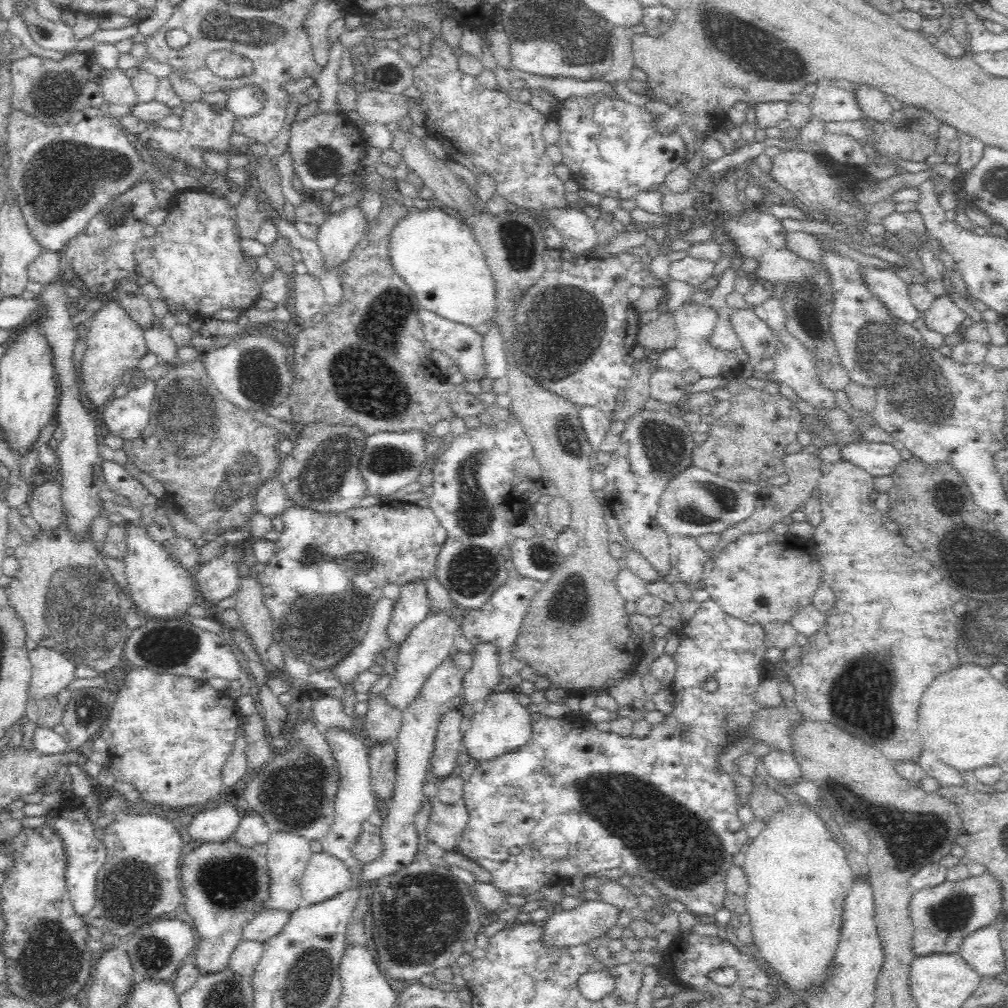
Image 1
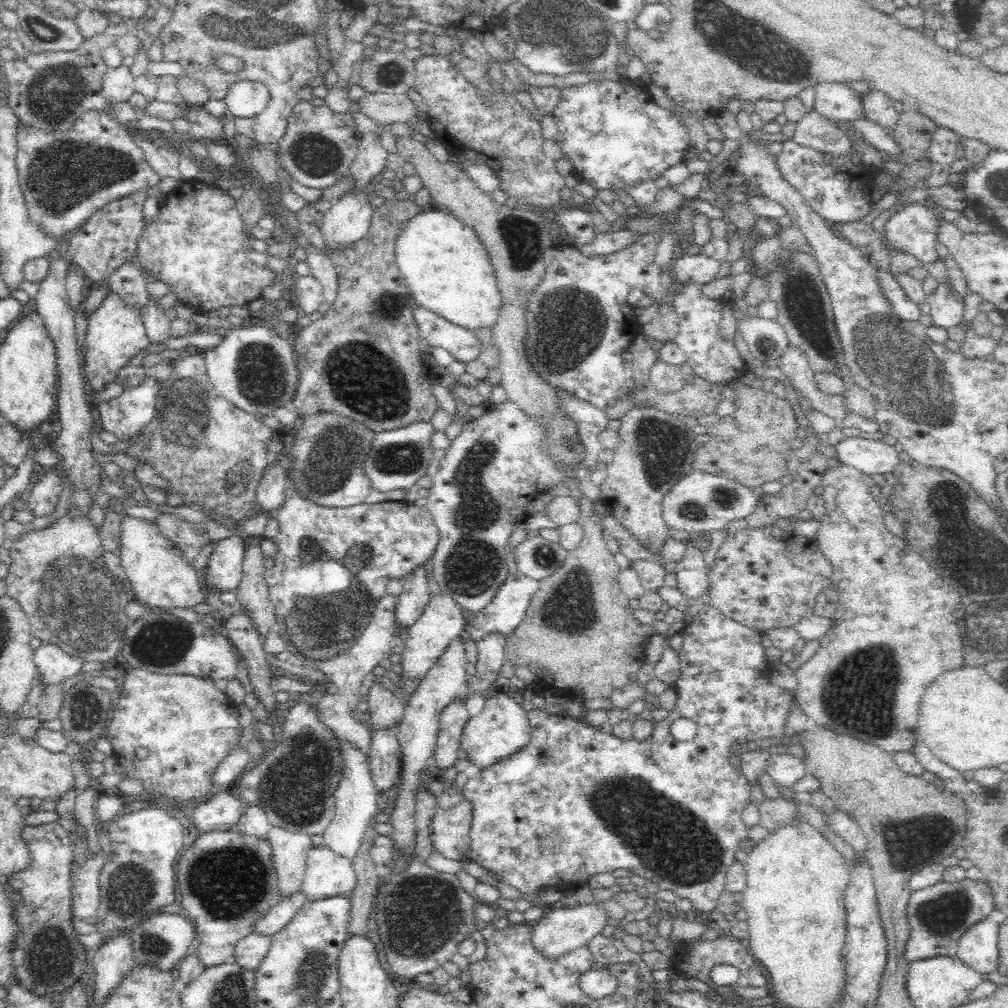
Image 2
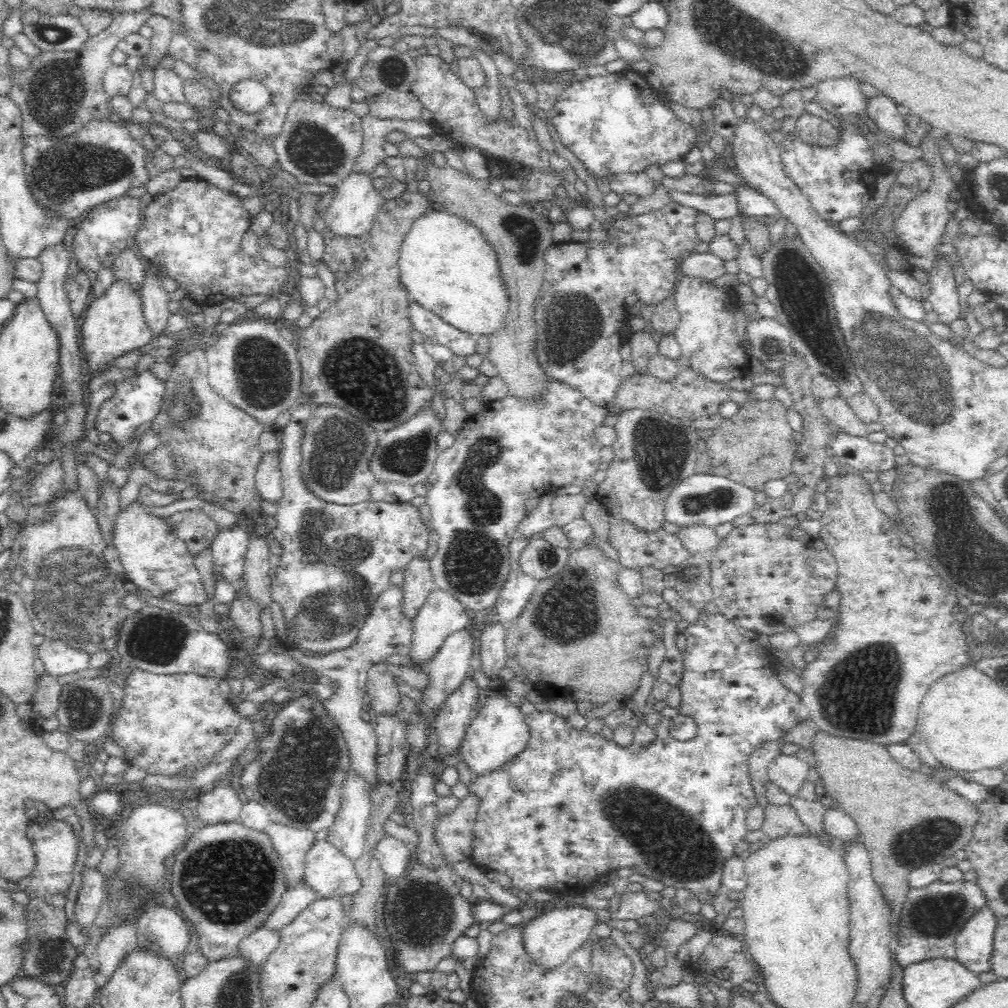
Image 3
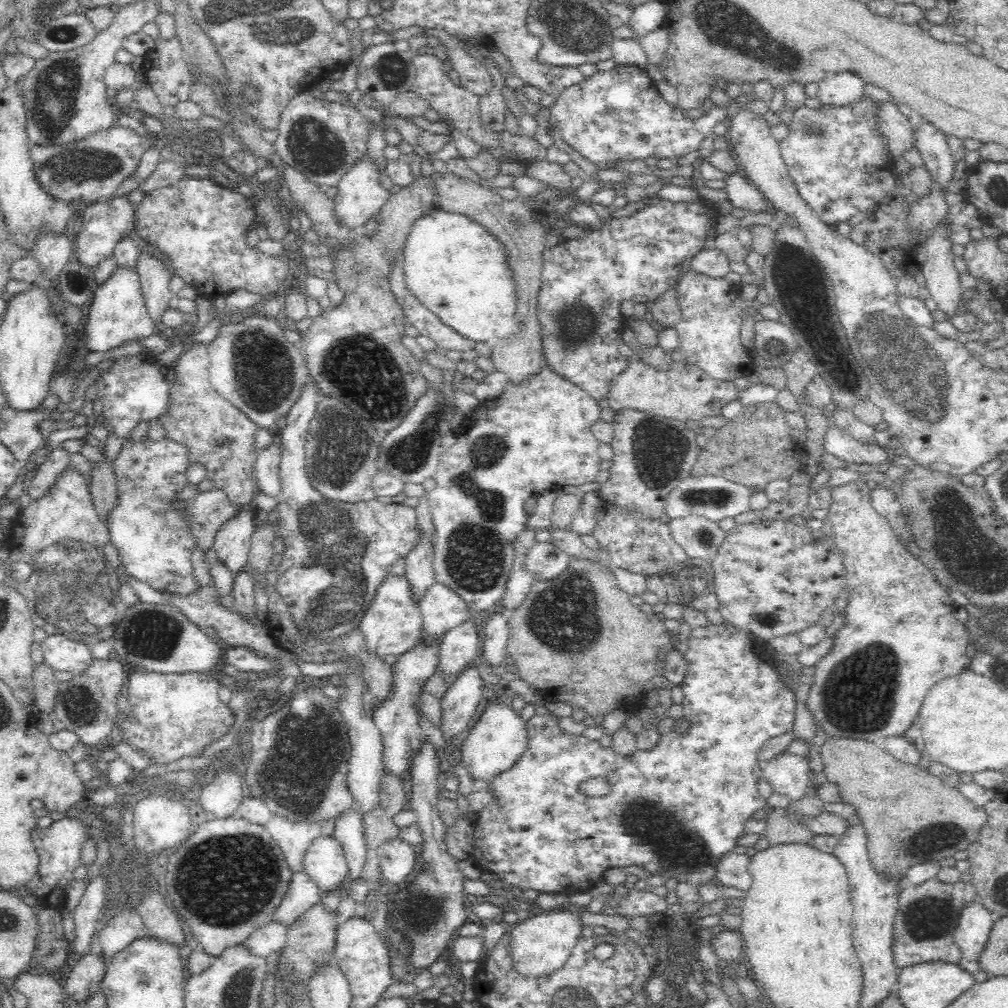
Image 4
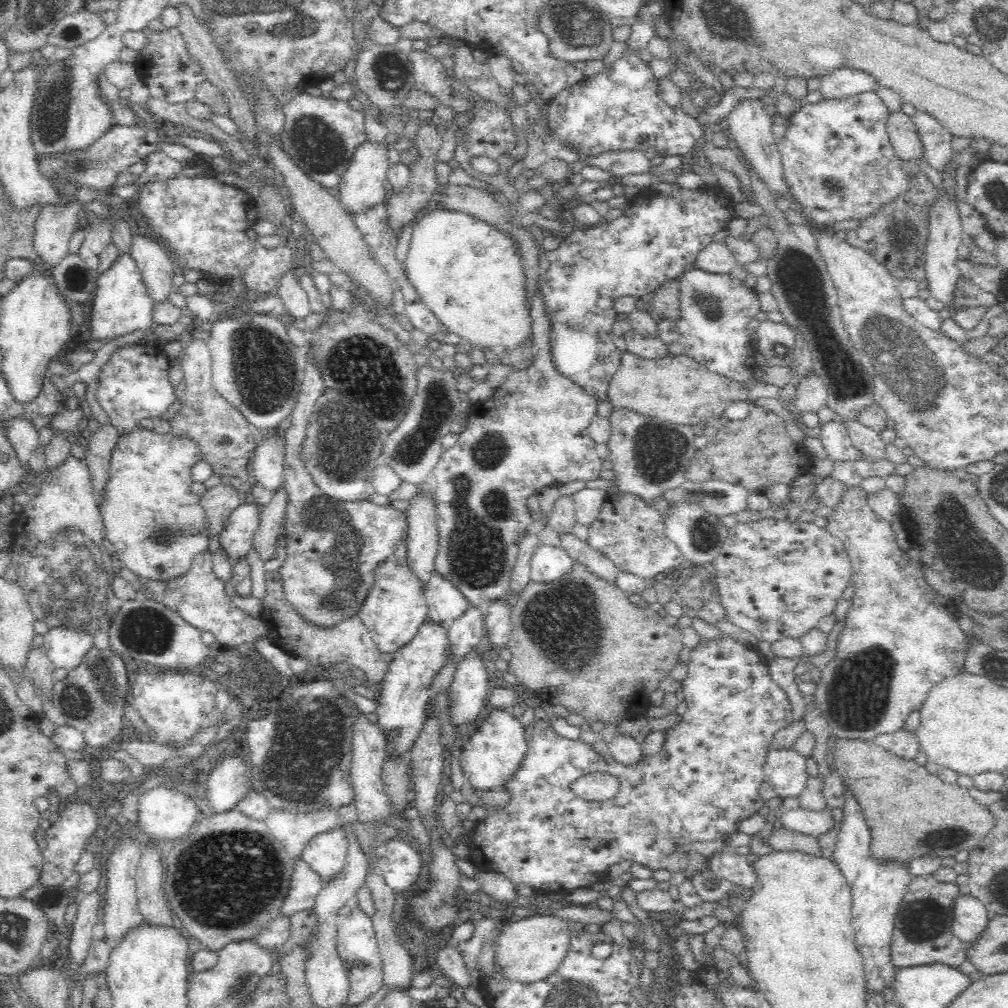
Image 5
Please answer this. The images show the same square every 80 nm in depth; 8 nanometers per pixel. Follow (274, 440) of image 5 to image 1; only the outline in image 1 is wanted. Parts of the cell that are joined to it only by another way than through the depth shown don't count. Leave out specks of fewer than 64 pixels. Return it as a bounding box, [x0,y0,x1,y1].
[255,477,290,520]

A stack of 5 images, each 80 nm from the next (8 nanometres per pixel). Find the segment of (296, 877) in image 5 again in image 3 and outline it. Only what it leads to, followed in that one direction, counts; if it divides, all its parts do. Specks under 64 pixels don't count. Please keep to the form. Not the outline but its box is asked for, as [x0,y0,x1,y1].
[260,884,314,932]

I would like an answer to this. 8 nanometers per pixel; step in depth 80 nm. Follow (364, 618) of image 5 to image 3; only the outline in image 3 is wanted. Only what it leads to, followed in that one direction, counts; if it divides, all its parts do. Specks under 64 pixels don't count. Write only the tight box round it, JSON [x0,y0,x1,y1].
[288,585,412,785]

